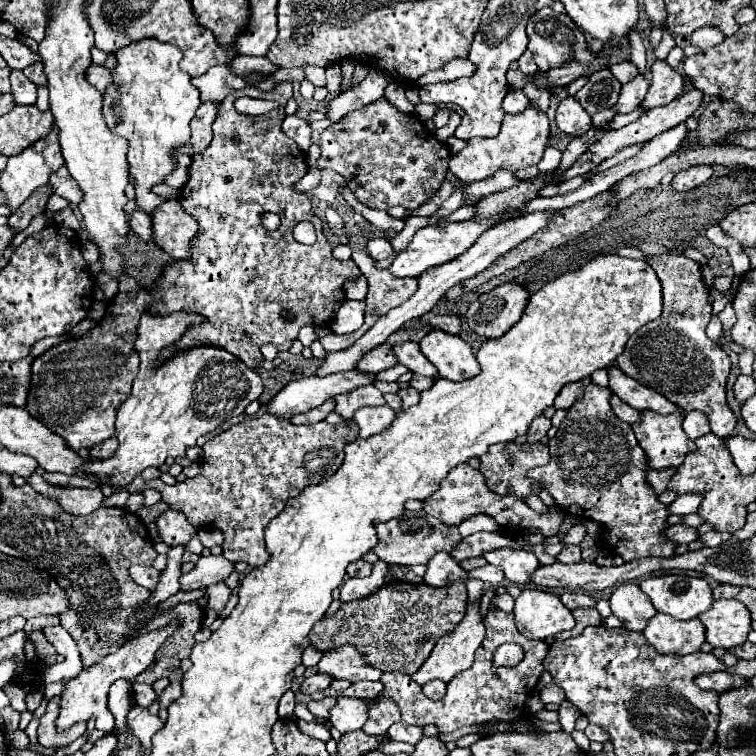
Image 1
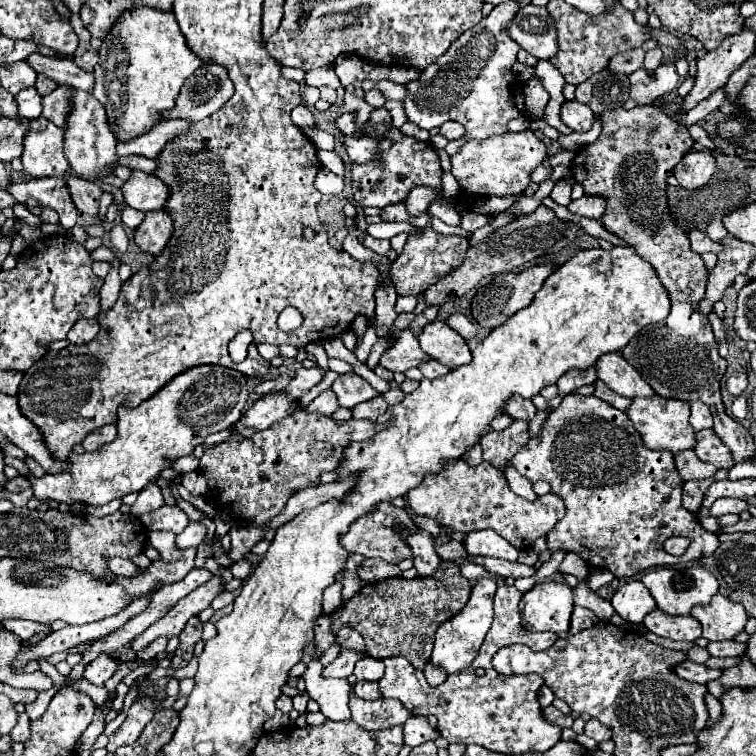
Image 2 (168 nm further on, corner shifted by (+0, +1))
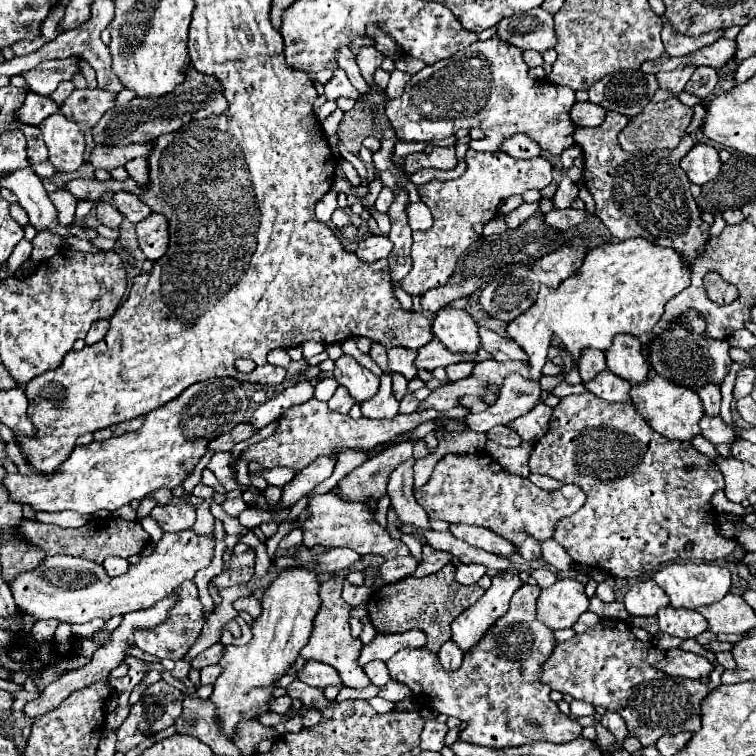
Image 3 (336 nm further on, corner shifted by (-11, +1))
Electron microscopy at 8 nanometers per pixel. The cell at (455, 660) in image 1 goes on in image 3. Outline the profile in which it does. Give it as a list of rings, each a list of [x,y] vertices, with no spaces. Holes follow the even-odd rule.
[[[500,571],[492,577],[490,589],[452,621],[452,639],[464,653],[480,641],[480,635],[484,635],[498,617],[508,611],[508,603],[514,591],[518,591],[520,587],[520,573]]]

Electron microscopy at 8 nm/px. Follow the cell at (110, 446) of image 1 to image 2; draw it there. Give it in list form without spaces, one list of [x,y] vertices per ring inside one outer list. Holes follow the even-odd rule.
[[[105,425],[105,427],[93,431],[91,435],[87,435],[85,441],[83,441],[83,447],[85,447],[85,451],[97,451],[97,449],[101,449],[105,443],[113,441],[115,435],[117,435],[117,427],[115,427],[115,425]]]

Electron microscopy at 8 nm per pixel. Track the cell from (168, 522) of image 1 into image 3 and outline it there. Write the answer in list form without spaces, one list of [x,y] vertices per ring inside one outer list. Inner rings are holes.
[[[186,503],[156,505],[150,515],[158,521],[162,531],[184,531],[192,529],[192,525],[196,523],[196,509]]]

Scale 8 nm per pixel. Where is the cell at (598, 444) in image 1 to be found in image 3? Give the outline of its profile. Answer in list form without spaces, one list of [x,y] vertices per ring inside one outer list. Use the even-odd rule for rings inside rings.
[[[584,391],[582,395],[568,395],[564,397],[558,407],[554,407],[554,415],[550,421],[550,431],[534,445],[532,455],[530,455],[530,471],[538,473],[538,475],[546,475],[552,477],[560,483],[574,483],[578,485],[584,493],[586,493],[586,503],[584,507],[580,507],[574,515],[564,517],[556,523],[556,531],[554,531],[554,539],[566,549],[566,553],[572,557],[574,563],[586,565],[586,567],[594,567],[594,569],[602,569],[612,577],[622,577],[622,579],[634,579],[640,575],[652,575],[654,571],[658,571],[660,567],[668,565],[668,561],[716,561],[716,559],[726,559],[734,549],[736,549],[736,541],[734,539],[724,539],[718,533],[716,527],[716,511],[710,503],[712,495],[718,489],[724,489],[724,477],[720,473],[720,469],[716,467],[716,463],[706,457],[706,463],[698,465],[700,457],[706,457],[702,453],[698,453],[692,443],[680,443],[680,441],[672,441],[672,439],[664,439],[662,435],[656,435],[656,431],[652,431],[652,427],[648,427],[648,423],[644,423],[644,419],[640,419],[636,407],[632,405],[632,401],[624,401],[624,403],[608,403],[596,395],[592,395],[590,391]],[[690,459],[698,459],[698,461],[690,461]],[[686,545],[692,545],[692,551],[686,551]]]

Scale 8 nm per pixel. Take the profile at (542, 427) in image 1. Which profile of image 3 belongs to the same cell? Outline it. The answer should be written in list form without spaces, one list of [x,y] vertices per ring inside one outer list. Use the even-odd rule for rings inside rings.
[[[512,373],[508,375],[508,379],[504,379],[498,401],[484,413],[470,413],[466,417],[466,423],[472,431],[486,433],[496,425],[504,425],[520,415],[526,415],[540,399],[540,393],[542,389],[538,381],[528,383],[528,379]]]

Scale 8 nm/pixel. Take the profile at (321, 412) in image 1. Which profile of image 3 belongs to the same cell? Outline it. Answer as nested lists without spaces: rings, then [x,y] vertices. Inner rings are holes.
[[[338,387],[336,393],[332,395],[332,399],[328,401],[330,409],[332,409],[332,411],[338,411],[338,413],[348,413],[354,403],[356,403],[356,401],[348,395],[348,389],[346,389],[346,387]]]

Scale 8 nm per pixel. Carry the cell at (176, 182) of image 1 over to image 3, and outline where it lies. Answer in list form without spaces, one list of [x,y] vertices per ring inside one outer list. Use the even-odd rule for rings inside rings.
[[[120,191],[120,193],[114,195],[114,205],[132,223],[138,223],[138,221],[142,221],[144,217],[148,217],[152,213],[150,208],[136,195],[125,191]]]

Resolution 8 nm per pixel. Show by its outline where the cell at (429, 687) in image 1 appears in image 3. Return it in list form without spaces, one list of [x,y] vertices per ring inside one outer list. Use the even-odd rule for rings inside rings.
[[[450,639],[448,643],[444,643],[444,647],[440,647],[438,657],[440,657],[440,663],[444,665],[444,669],[456,671],[462,665],[464,653],[460,653],[460,647],[456,647],[456,643],[452,643],[452,639]]]

